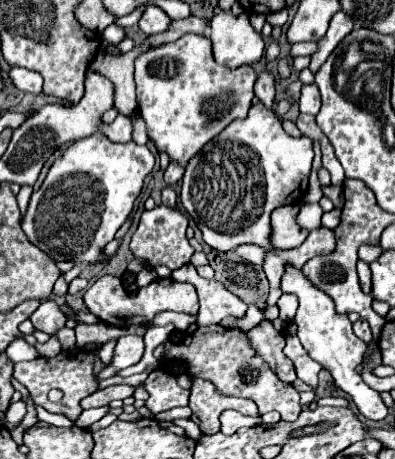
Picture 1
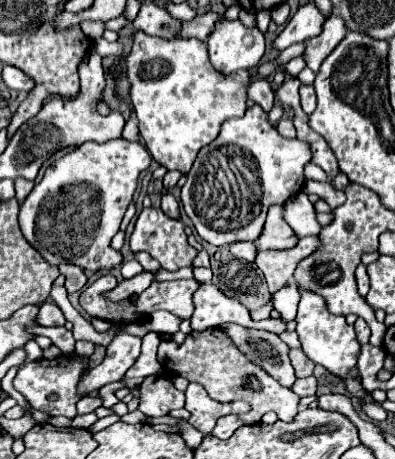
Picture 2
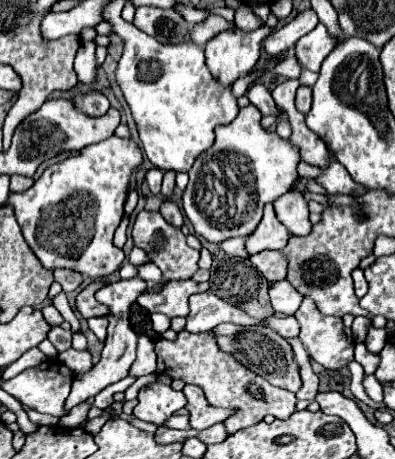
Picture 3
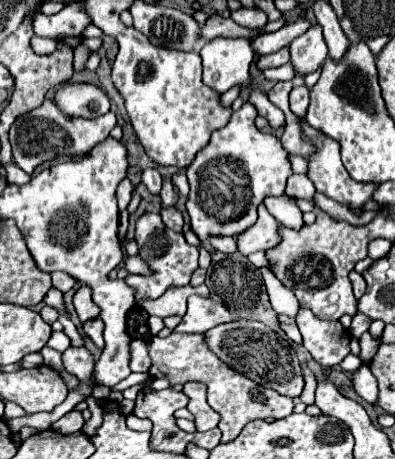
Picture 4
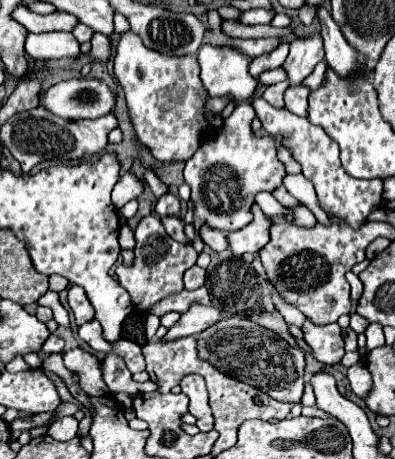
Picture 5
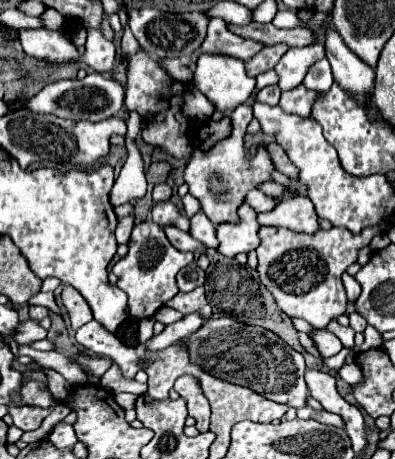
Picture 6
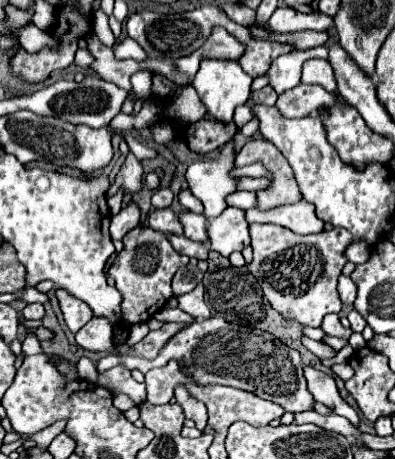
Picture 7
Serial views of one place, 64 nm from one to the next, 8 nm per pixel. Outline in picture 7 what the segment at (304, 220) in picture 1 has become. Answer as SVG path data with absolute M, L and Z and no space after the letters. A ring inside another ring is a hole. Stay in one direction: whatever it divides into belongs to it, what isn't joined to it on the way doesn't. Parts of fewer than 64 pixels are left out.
M236 192L236 194L232 194L230 198L228 198L228 204L230 206L238 206L238 208L244 208L244 210L248 210L248 208L256 208L256 196L254 196L254 192Z

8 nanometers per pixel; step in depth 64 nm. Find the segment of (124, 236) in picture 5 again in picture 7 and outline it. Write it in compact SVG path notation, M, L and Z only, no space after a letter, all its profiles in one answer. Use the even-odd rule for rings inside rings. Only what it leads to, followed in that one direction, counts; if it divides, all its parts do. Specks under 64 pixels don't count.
M134 202L128 204L128 206L124 206L120 210L120 214L116 214L112 218L112 228L110 228L112 238L114 240L122 240L132 228L138 226L138 222L140 222L140 210L138 210L138 206Z

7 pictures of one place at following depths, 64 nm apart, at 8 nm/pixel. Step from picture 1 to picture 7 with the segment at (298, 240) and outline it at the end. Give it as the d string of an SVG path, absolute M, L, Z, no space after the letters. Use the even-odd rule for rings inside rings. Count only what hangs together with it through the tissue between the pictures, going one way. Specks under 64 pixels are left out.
M228 208L216 220L208 220L208 238L210 248L222 256L230 256L236 250L244 250L250 246L250 230L248 230L246 210Z

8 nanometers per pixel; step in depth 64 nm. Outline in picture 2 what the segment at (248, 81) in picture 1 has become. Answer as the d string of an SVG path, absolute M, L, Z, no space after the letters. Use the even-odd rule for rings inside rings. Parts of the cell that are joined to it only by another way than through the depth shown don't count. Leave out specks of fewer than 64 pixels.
M136 32L126 66L132 84L132 106L140 120L142 140L152 158L168 170L180 170L186 174L200 148L218 136L222 122L244 116L248 108L250 70L238 70L228 76L214 70L208 58L208 48L202 40L162 40Z

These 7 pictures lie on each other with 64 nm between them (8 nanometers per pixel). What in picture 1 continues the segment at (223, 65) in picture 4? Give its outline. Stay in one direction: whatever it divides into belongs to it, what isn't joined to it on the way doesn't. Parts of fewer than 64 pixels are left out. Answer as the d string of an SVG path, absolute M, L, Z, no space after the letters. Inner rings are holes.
M218 12L212 18L210 30L212 30L210 38L214 44L214 60L218 64L224 64L228 68L238 68L240 64L256 64L264 54L264 40L252 28L246 12L242 12L240 16L234 16L232 12Z

